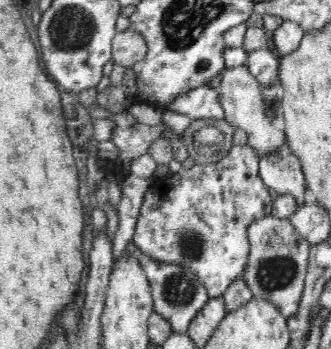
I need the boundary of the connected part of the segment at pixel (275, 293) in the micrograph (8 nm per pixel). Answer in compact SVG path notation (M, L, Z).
M271 214L247 226L247 239L250 253L243 279L251 289L252 297L270 299L288 319L297 312L302 299L312 244L296 231L290 219L280 219Z

